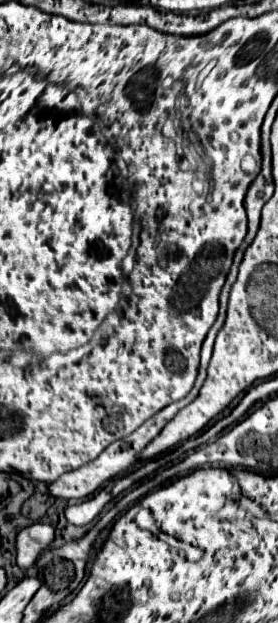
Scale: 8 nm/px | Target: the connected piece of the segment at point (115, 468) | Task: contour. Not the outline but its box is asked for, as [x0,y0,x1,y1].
[47,267,235,499]

